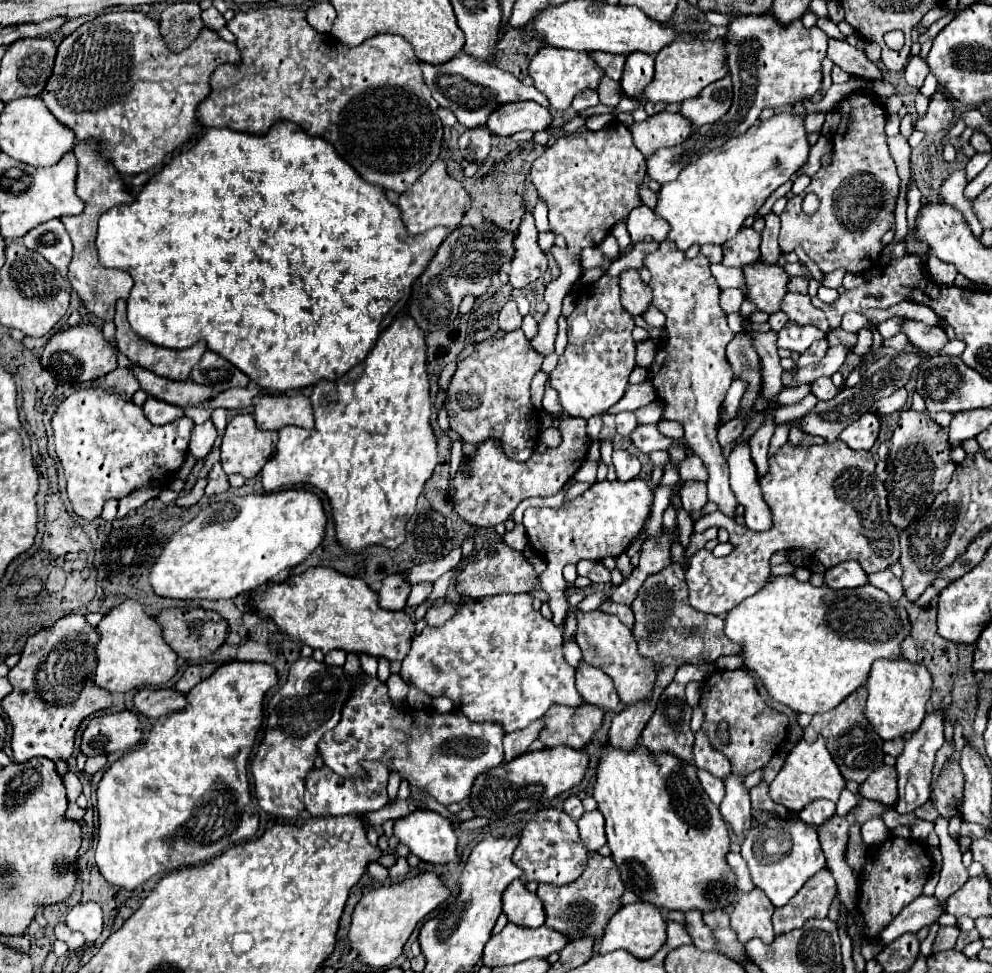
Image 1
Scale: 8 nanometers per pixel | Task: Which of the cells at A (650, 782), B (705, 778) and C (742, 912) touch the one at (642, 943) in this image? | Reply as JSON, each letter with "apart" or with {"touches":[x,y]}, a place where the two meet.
{"A":{"touches":[651,905]},"B":"apart","C":"apart"}

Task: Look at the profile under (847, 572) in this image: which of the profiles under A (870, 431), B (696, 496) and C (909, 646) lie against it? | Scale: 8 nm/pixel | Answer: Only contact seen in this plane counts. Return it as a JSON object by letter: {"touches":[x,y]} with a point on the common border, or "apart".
{"A":"apart","B":"apart","C":"apart"}

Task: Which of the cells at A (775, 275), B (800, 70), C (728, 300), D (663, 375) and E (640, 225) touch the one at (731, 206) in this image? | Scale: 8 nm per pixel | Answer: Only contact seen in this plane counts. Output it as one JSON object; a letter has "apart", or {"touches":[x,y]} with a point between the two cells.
{"A":"apart","B":{"touches":[709,151]},"C":"apart","D":{"touches":[676,245]},"E":{"touches":[663,219]}}

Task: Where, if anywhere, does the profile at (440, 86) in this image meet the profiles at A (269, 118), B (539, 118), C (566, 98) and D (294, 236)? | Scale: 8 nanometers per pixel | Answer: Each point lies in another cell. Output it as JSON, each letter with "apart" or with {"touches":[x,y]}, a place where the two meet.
{"A":{"touches":[427,85]},"B":{"touches":[516,101]},"C":{"touches":[542,93]},"D":"apart"}

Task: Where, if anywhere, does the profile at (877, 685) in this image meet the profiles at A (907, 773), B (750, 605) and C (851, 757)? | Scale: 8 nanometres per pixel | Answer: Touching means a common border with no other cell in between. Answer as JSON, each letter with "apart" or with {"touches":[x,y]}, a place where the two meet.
{"A":{"touches":[919,727]},"B":{"touches":[877,661]},"C":{"touches":[866,716]}}

